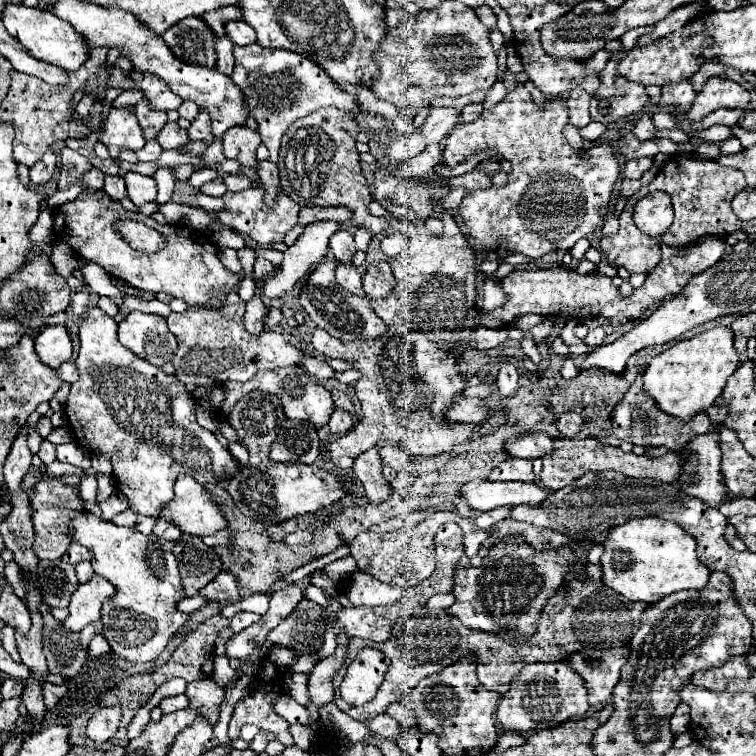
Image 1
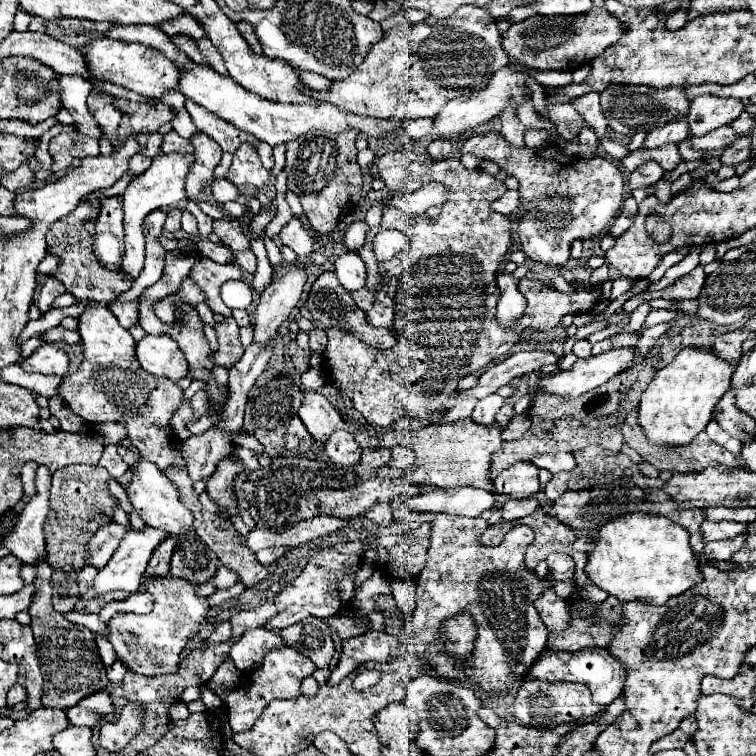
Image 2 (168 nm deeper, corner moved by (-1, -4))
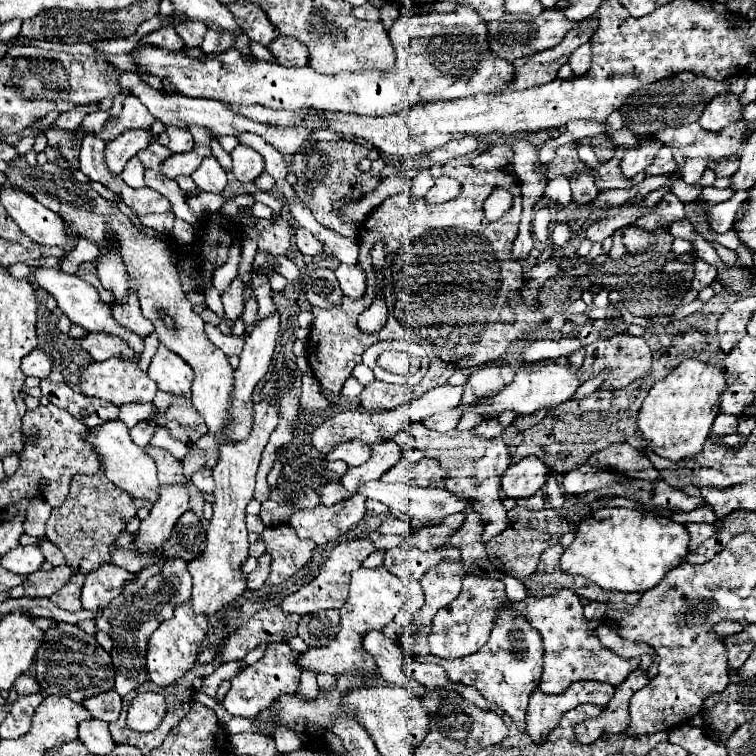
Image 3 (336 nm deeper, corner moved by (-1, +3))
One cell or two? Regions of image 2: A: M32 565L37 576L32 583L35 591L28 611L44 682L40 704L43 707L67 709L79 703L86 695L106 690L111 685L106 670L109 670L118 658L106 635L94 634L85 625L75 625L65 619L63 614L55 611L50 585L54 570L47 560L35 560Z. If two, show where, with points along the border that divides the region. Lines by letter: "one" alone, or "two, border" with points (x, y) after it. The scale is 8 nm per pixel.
A: two, border (96, 634), (97, 652), (106, 669)

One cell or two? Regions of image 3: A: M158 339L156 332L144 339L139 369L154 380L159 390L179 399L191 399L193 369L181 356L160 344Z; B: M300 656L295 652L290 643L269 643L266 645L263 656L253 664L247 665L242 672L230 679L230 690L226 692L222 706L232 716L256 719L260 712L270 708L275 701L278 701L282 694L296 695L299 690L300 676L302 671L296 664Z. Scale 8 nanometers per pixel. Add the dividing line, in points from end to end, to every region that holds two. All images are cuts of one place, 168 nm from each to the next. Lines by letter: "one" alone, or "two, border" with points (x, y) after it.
A: two, border (160, 344), (151, 358), (147, 372)
B: one

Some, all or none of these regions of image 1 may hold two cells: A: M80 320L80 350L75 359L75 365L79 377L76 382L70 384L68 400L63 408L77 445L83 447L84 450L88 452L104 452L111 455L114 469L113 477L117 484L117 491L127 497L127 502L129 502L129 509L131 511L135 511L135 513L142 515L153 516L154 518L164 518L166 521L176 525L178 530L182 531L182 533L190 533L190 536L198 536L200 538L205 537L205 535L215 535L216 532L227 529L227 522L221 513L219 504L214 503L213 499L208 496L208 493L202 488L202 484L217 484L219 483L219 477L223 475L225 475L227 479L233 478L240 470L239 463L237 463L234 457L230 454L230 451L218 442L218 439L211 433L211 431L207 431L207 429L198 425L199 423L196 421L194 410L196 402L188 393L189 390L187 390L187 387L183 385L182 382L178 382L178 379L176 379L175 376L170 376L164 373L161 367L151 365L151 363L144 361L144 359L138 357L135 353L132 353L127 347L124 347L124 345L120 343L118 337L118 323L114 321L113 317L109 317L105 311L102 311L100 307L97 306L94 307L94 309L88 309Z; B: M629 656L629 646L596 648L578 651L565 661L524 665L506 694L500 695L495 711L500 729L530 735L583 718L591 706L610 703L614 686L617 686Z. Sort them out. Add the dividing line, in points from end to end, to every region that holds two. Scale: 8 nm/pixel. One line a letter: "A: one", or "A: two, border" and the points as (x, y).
A: two, border (201, 484), (188, 474), (181, 473), (173, 482), (172, 497), (158, 511), (158, 517)
B: two, border (567, 659), (569, 666), (584, 684), (587, 701), (591, 705)

